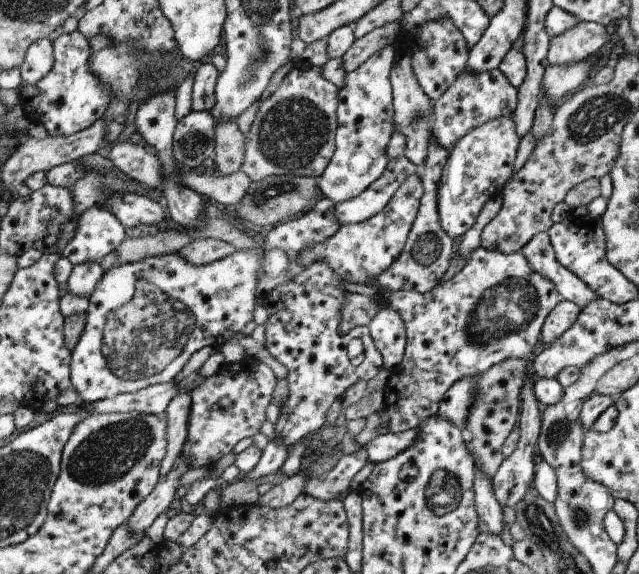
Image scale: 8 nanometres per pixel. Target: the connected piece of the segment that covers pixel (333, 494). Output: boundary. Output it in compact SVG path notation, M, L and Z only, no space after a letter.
M361 447L357 452L343 456L325 479L308 478L304 492L323 502L337 500L351 491L353 478L368 462L369 452L366 447Z

